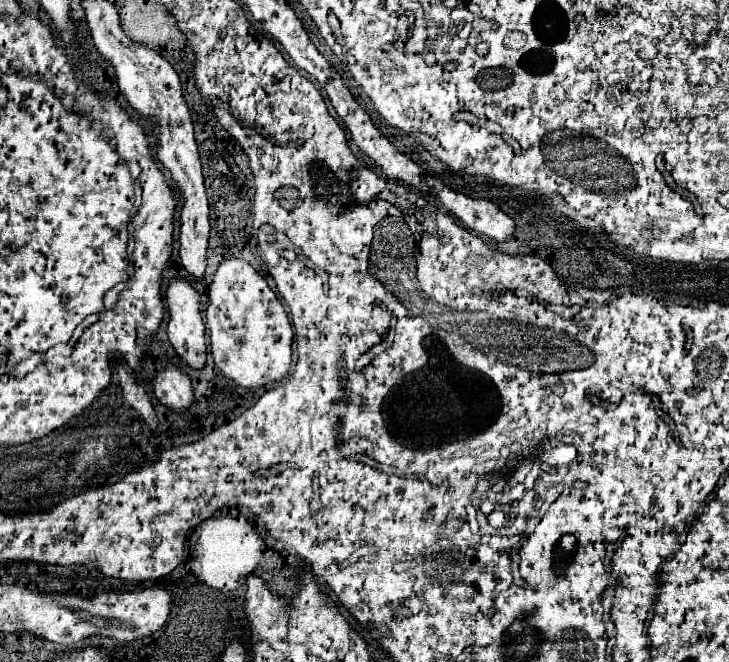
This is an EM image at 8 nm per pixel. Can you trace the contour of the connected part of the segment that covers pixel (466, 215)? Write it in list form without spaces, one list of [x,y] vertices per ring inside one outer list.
[[[440,193],[438,199],[462,227],[486,235],[498,243],[508,241],[516,231],[514,219],[488,199],[476,199],[462,193]]]

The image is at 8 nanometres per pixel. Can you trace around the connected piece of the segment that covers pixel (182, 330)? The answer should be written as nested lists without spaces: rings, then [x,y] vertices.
[[[172,277],[168,291],[166,291],[166,303],[168,303],[168,339],[174,345],[176,353],[194,369],[202,369],[206,361],[206,337],[204,337],[204,321],[200,317],[200,293],[196,291],[194,283],[184,277]]]

